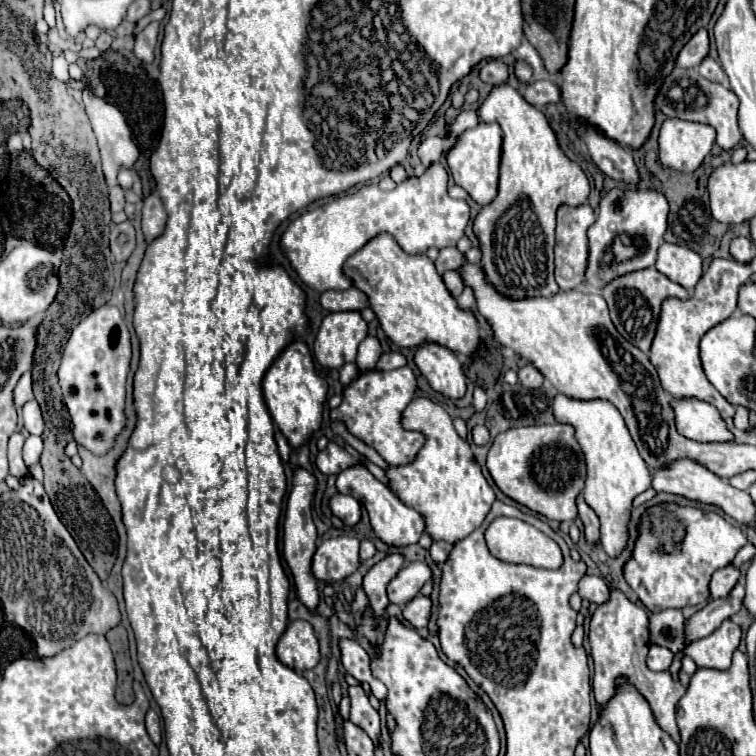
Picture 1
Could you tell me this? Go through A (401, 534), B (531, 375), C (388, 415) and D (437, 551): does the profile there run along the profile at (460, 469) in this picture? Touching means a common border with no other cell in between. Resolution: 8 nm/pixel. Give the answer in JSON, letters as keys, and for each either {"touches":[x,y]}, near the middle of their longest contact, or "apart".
{"A":{"touches":[410,506]},"B":"apart","C":{"touches":[410,429]},"D":{"touches":[445,540]}}

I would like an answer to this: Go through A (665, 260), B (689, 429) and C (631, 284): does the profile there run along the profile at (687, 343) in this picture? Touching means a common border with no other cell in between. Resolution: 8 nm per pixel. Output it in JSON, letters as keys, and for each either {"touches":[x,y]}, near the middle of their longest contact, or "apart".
{"A":{"touches":[697,281]},"B":{"touches":[702,400]},"C":{"touches":[659,316]}}

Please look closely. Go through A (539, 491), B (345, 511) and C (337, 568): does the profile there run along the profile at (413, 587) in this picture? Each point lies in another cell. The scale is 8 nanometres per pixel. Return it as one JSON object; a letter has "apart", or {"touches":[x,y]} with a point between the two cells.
{"A":"apart","B":"apart","C":"apart"}

